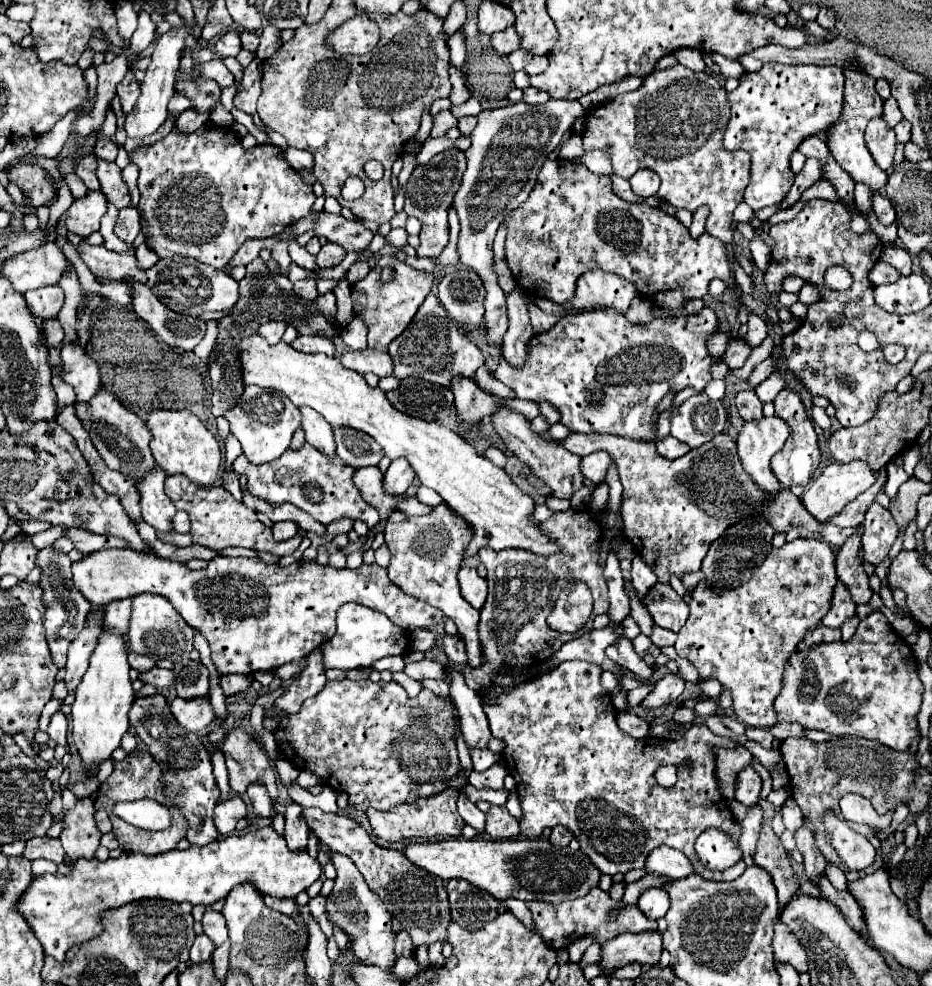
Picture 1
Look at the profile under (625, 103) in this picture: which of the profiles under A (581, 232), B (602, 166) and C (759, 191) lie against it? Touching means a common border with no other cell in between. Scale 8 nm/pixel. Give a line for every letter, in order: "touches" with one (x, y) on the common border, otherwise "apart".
A: touches (715, 237)
B: touches (607, 153)
C: touches (736, 149)

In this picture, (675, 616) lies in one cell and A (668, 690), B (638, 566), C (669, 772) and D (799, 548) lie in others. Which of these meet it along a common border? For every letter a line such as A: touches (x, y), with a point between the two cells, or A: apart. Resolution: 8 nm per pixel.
A: apart
B: touches (648, 589)
C: apart
D: touches (686, 619)

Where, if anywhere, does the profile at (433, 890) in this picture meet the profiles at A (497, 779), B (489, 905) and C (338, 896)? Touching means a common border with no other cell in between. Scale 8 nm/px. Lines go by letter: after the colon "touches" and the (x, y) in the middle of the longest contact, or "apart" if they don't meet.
A: apart
B: touches (448, 903)
C: touches (365, 881)

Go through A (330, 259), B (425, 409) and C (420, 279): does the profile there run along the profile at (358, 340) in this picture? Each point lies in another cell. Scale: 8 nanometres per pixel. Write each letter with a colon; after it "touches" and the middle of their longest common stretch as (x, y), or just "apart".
A: apart
B: apart
C: touches (365, 327)

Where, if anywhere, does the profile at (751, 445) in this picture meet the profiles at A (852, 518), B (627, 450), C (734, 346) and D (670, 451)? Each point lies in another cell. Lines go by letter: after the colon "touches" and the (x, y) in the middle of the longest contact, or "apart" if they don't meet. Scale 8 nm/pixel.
A: apart
B: touches (749, 476)
C: apart
D: apart

